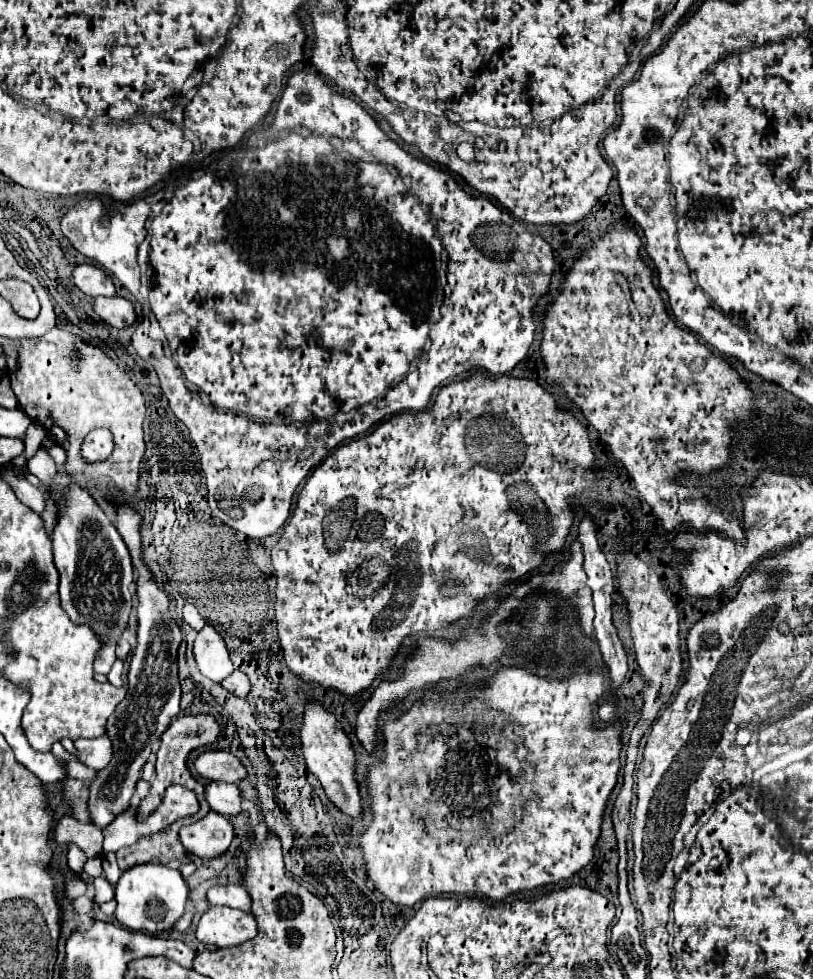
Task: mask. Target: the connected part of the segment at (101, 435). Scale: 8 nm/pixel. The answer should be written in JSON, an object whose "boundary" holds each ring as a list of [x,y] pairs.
{"boundary":[[[94,429],[86,435],[80,447],[80,455],[88,463],[98,463],[98,461],[106,461],[112,449],[114,449],[112,433],[108,429]]]}

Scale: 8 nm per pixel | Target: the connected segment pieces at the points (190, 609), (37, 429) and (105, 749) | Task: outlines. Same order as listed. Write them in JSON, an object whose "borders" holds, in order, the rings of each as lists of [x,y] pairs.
{"borders":[[[[184,603],[184,609],[182,609],[182,619],[196,631],[200,631],[204,625],[206,625],[206,619],[198,613],[198,609],[192,605],[192,603]]],[[[32,421],[30,427],[26,429],[26,435],[24,435],[24,445],[26,445],[24,453],[26,453],[26,459],[34,457],[34,453],[40,449],[40,441],[42,441],[44,435],[46,435],[46,429],[38,421]]],[[[108,737],[78,739],[74,745],[78,749],[78,759],[92,769],[104,769],[112,759],[112,743]]]]}

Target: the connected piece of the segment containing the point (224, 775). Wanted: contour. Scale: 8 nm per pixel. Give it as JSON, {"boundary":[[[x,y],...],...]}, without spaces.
{"boundary":[[[204,751],[196,759],[196,771],[210,781],[240,783],[248,777],[246,767],[226,751]]]}

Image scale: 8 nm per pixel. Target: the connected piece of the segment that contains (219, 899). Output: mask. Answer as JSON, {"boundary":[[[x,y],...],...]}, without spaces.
{"boundary":[[[214,885],[208,889],[206,897],[208,897],[210,907],[226,905],[226,907],[234,907],[246,913],[252,907],[252,899],[242,885]]]}

